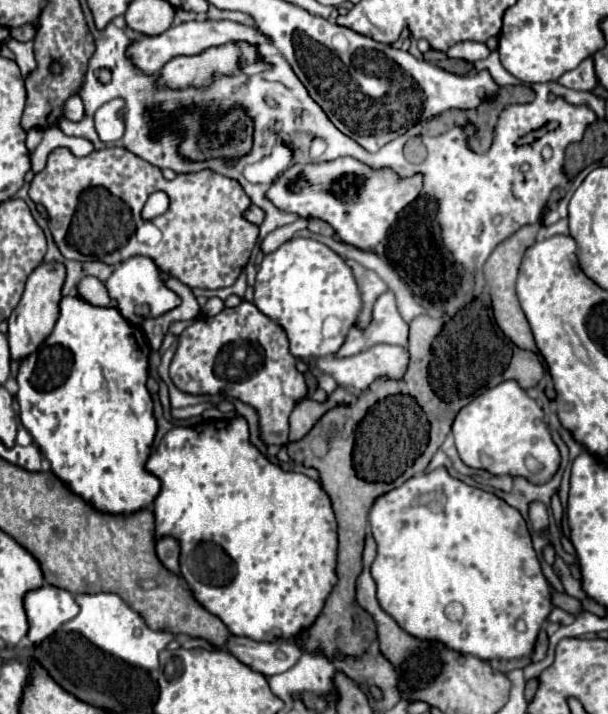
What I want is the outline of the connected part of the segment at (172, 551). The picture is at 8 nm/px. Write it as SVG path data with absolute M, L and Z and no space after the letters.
M161 537L157 541L157 553L167 569L179 573L179 541L175 537Z

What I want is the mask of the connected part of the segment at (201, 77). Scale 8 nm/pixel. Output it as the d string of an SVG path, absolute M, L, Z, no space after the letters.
M239 43L211 47L193 57L175 57L161 69L159 81L169 87L203 87L213 73L233 73L241 63L241 55L247 63L253 63L253 59L257 59L257 49L247 43Z

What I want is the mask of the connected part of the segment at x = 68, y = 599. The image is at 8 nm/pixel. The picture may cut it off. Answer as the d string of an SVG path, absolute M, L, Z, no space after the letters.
M51 585L29 591L23 603L29 619L27 637L35 647L41 645L55 631L59 631L63 623L75 619L79 613L75 597L69 591Z

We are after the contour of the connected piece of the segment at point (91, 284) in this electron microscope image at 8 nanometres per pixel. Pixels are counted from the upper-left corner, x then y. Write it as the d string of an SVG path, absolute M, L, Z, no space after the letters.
M83 277L77 285L77 291L79 291L79 297L85 299L87 303L91 305L99 305L99 307L107 307L109 305L109 295L107 295L107 289L105 285L97 279L97 277Z

